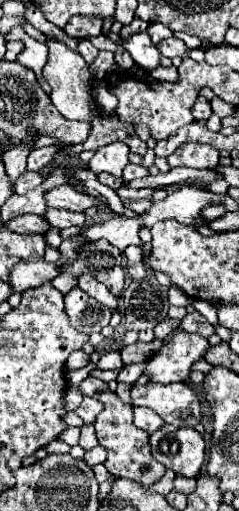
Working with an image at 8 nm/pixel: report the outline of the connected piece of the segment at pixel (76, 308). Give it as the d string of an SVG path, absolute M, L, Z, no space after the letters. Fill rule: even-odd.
M75 287L65 295L65 311L69 315L71 325L81 333L93 333L101 331L105 325L109 325L111 309L99 305L95 299L91 299L83 289Z

